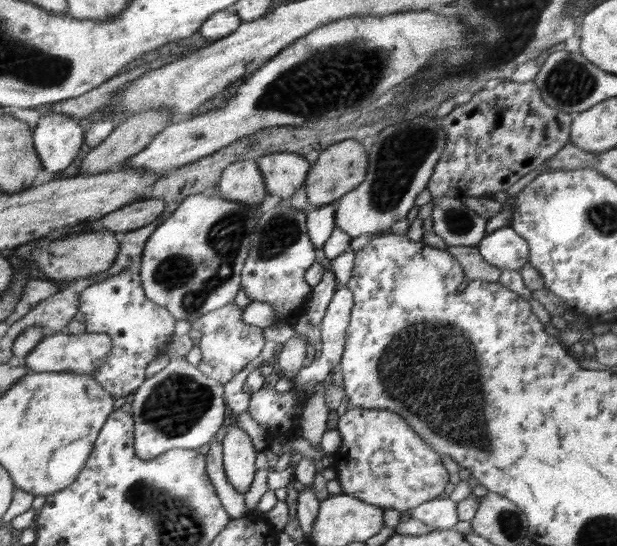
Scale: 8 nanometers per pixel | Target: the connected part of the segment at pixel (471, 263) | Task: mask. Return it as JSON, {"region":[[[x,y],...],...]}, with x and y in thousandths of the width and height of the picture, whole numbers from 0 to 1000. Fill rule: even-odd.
{"region":[[[726,451],[723,460],[733,463],[741,478],[754,491],[762,513],[807,515],[814,493],[793,484],[776,462],[773,451]]]}

